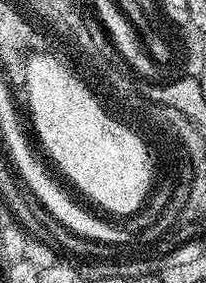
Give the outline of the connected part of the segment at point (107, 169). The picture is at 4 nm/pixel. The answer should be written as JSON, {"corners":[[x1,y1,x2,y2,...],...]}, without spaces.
{"corners":[[45,51,35,52,29,57,30,61,27,59,24,64,24,79,30,84,30,101,34,107,34,113,32,113,32,116,29,119,29,123,32,125,33,135,36,137,36,140,36,135,38,135,39,142,46,147,46,150,44,149,45,155,50,155,51,158,54,159,55,166,58,167,59,170,62,171,63,174,91,200,92,203,99,204,104,210,102,211,103,213,114,213,118,216,132,214,138,208,142,207,143,204,147,203,148,197,151,195,152,178,150,182,150,162,152,162,152,154,142,152,142,144,138,140,134,140,134,135,132,133,126,132,125,126,115,125,114,120,108,119,107,116,102,116,102,112,98,109,98,104,94,104,94,100,90,100,90,96,86,96,86,92,82,92,82,84,73,84,70,80,70,76,65,76,64,70,67,65,63,63,63,61,58,61,56,57,58,56,47,54]]}

